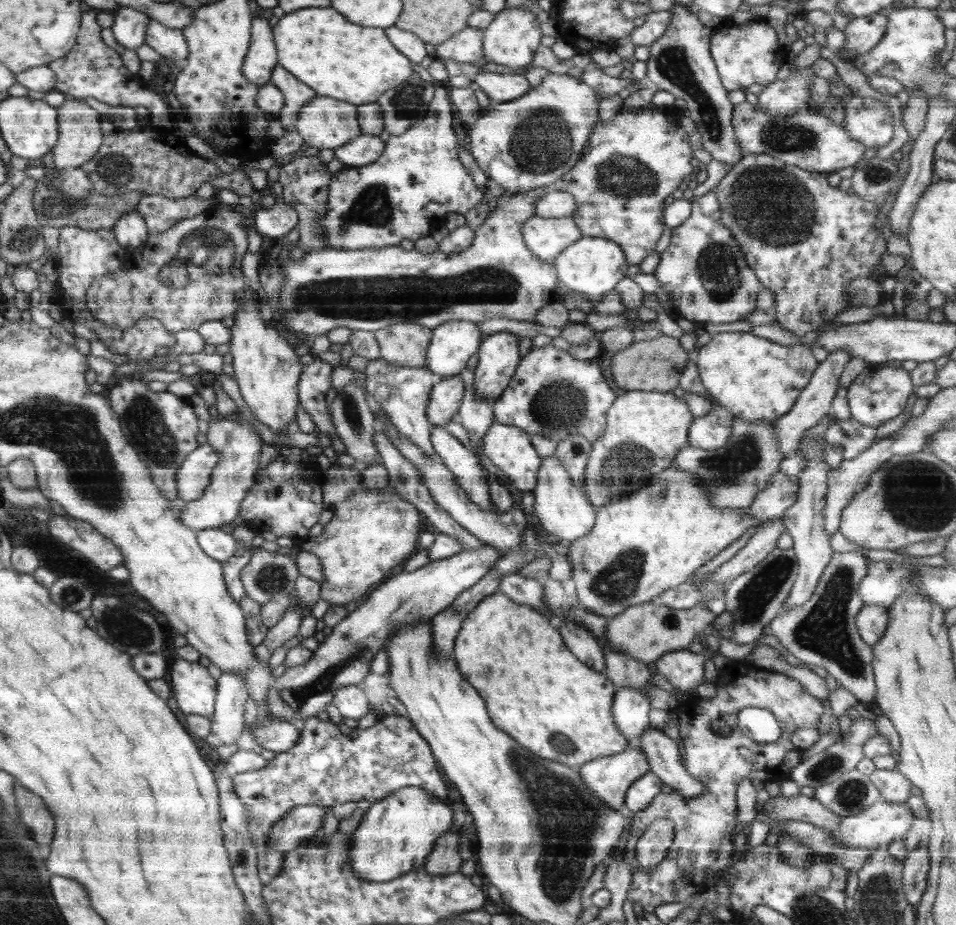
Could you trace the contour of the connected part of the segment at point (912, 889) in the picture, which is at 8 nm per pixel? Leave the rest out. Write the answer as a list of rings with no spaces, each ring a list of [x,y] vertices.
[[[917,847],[908,852],[903,863],[903,892],[908,904],[917,905],[928,885],[930,853],[926,847]]]

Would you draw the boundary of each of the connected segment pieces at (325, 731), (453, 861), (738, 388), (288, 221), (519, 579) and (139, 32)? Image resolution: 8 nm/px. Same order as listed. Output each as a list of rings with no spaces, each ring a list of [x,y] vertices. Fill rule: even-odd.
[[[317,715],[303,719],[299,723],[302,728],[298,742],[290,750],[276,754],[263,768],[232,775],[234,794],[240,798],[242,806],[247,811],[247,828],[253,840],[254,850],[257,854],[257,876],[262,885],[268,885],[280,873],[283,854],[267,848],[264,843],[270,833],[270,827],[281,821],[290,810],[296,806],[315,805],[322,807],[335,807],[344,802],[358,802],[368,800],[375,804],[393,794],[396,790],[406,787],[416,787],[426,790],[436,797],[447,800],[448,786],[444,776],[438,772],[436,760],[426,739],[414,728],[413,722],[401,715],[384,715],[369,728],[359,729],[352,724],[352,732],[346,736],[339,732],[338,725],[332,721],[322,721]]]
[[[442,834],[434,842],[434,850],[430,852],[423,866],[431,875],[449,875],[459,871],[462,866],[462,856],[456,850],[458,838],[454,834]]]
[[[724,332],[714,336],[709,344],[699,349],[696,358],[700,380],[710,392],[712,401],[726,408],[733,417],[750,424],[774,424],[793,410],[818,364],[820,361],[816,360],[808,345],[799,342],[781,346],[742,332]]]
[[[275,203],[271,208],[265,207],[257,212],[256,216],[251,219],[256,225],[259,234],[266,235],[271,238],[281,239],[286,236],[292,228],[298,225],[298,211],[288,203]]]
[[[514,573],[506,574],[502,580],[498,581],[500,581],[500,584],[496,593],[504,593],[513,602],[531,606],[549,620],[554,621],[552,609],[544,603],[544,585],[542,585],[542,580],[538,578],[532,579]]]
[[[122,7],[113,12],[114,22],[110,26],[118,44],[136,50],[145,42],[150,15],[132,7]]]

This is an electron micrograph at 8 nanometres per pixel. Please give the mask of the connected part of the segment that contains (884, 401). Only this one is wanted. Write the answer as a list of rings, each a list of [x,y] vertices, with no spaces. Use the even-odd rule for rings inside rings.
[[[884,365],[868,370],[862,377],[856,376],[847,388],[846,398],[850,405],[851,418],[866,427],[876,428],[892,418],[897,418],[906,410],[906,403],[916,390],[908,371],[903,368],[892,368]]]

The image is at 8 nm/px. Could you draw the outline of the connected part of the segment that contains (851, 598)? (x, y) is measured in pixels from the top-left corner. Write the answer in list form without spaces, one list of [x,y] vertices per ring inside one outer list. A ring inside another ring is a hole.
[[[833,552],[810,600],[800,607],[783,609],[769,628],[788,652],[806,666],[833,676],[838,685],[854,694],[857,702],[872,703],[876,694],[872,647],[861,639],[855,625],[856,615],[863,607],[858,590],[866,572],[868,562],[862,552]]]

